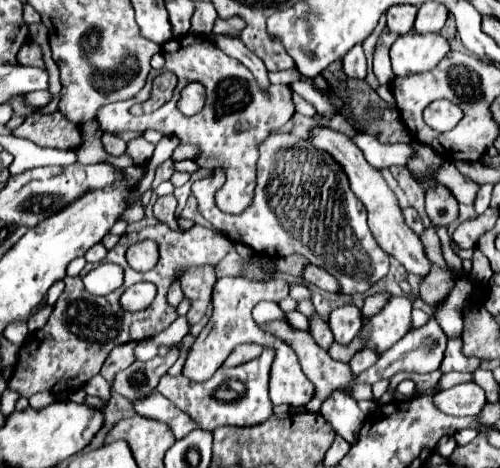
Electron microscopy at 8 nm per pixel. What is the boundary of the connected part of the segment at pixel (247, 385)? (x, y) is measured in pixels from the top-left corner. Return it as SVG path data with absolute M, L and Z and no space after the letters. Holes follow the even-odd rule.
M263 350L263 354L247 364L235 366L235 368L225 368L221 366L217 374L209 382L193 382L185 376L169 376L165 374L159 384L157 392L161 392L165 398L169 398L179 410L187 412L193 422L197 422L199 428L203 430L215 430L225 424L233 426L255 426L265 422L273 414L273 405L267 394L267 380L269 380L269 368L273 362L273 352ZM217 390L227 390L229 392L229 402L219 400L215 394Z

